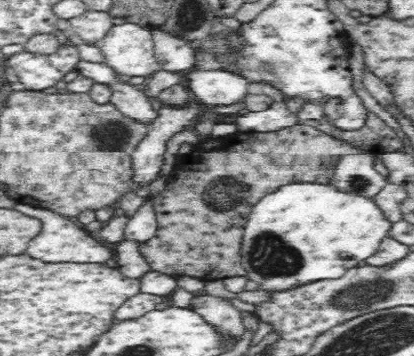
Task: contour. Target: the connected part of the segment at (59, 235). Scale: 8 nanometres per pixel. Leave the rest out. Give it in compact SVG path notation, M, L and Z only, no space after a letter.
M16 204L16 210L39 218L43 222L40 234L30 241L26 249L25 254L30 259L40 261L46 265L101 265L106 260L113 258L111 249L96 241L85 228L75 224L75 222L69 221L63 215L56 214L50 209L40 208L35 206L35 204L32 204L32 206L28 206L28 204Z

